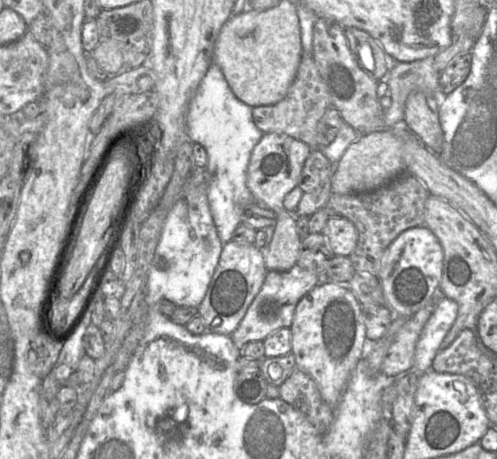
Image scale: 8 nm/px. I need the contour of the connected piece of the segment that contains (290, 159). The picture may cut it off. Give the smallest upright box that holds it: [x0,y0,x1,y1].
[247,132,311,210]

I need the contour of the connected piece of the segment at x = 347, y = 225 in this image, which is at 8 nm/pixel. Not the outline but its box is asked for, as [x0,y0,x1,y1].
[321,217,358,256]

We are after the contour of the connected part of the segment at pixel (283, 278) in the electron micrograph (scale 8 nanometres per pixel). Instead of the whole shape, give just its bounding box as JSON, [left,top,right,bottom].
[230,264,318,350]

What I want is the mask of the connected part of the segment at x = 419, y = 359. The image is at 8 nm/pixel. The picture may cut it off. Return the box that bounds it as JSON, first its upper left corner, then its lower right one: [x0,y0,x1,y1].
[413,297,458,373]

